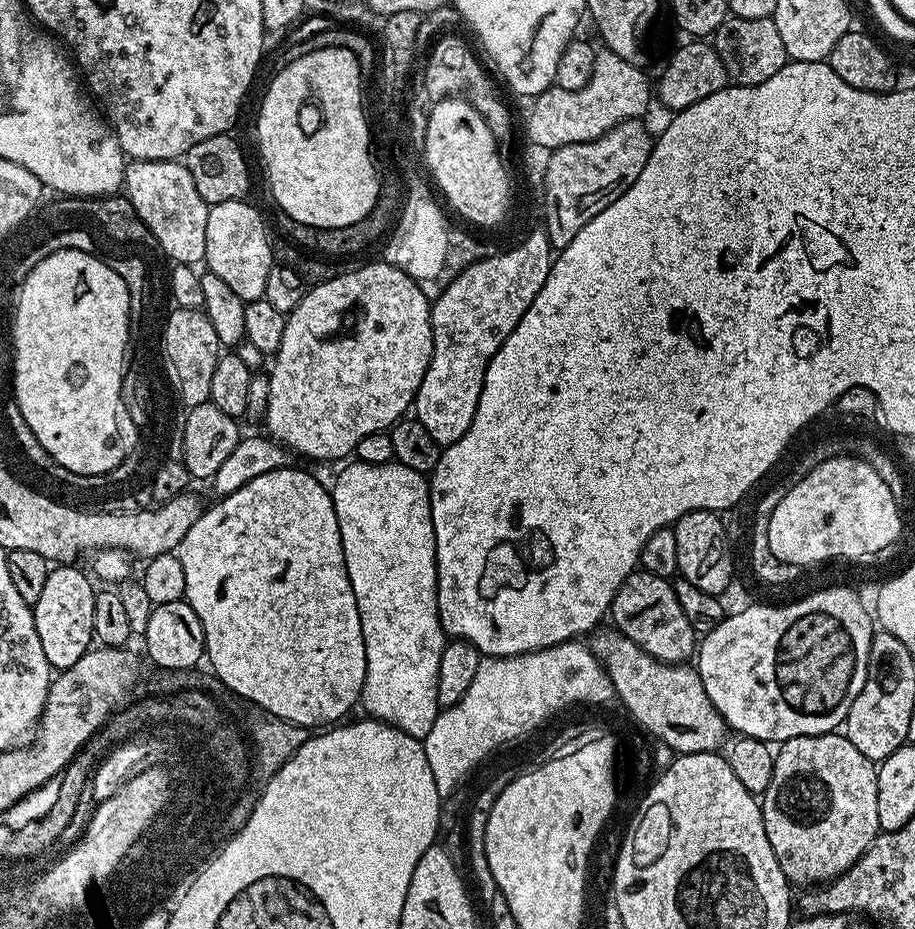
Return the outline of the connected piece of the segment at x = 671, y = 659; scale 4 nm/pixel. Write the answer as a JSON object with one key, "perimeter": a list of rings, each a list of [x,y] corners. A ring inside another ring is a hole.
{"perimeter":[[[637,570],[629,574],[622,582],[618,594],[610,609],[610,620],[613,620],[615,631],[620,632],[630,642],[634,642],[646,654],[668,664],[684,664],[693,659],[698,648],[698,633],[692,629],[686,610],[678,602],[678,596],[671,579],[655,576],[650,572]]]}

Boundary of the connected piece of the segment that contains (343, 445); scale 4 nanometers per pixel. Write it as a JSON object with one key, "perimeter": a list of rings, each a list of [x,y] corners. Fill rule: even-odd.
{"perimeter":[[[377,262],[377,264],[364,264],[353,272],[344,272],[341,276],[332,276],[321,284],[316,284],[305,291],[304,296],[294,306],[294,310],[287,313],[286,330],[282,330],[282,346],[274,353],[276,365],[268,376],[270,398],[266,402],[266,414],[263,423],[268,424],[267,435],[273,440],[279,440],[285,448],[293,453],[301,452],[312,460],[340,460],[343,456],[351,457],[356,451],[356,444],[366,438],[366,434],[374,434],[391,429],[397,420],[405,415],[404,412],[413,407],[418,386],[422,386],[422,378],[430,366],[432,357],[432,305],[430,296],[423,292],[417,281],[411,280],[405,272],[394,266]]]}

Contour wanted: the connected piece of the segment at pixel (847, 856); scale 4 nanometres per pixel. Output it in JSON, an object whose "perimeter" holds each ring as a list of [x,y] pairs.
{"perimeter":[[[839,731],[823,732],[817,736],[795,736],[783,741],[775,749],[774,755],[774,774],[770,778],[770,786],[766,786],[762,797],[762,811],[764,813],[764,825],[766,826],[766,838],[770,838],[770,850],[774,850],[774,858],[778,858],[778,866],[782,866],[782,874],[793,884],[808,884],[804,886],[823,886],[843,872],[848,872],[850,866],[854,866],[862,858],[862,854],[872,844],[873,838],[881,833],[880,823],[878,822],[878,782],[876,774],[877,765],[873,761],[867,760],[854,746],[848,741],[848,737]]]}

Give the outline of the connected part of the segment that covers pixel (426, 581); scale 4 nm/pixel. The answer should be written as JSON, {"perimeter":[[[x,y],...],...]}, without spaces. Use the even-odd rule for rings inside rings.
{"perimeter":[[[393,460],[390,463],[362,463],[351,461],[338,474],[334,486],[331,485],[334,514],[338,518],[338,530],[342,538],[342,550],[346,570],[350,578],[350,586],[354,590],[354,598],[358,602],[358,618],[362,622],[362,638],[366,646],[366,678],[364,689],[360,691],[359,703],[369,717],[383,720],[385,724],[393,724],[398,730],[413,736],[415,740],[423,741],[426,734],[430,734],[430,726],[434,726],[436,716],[442,711],[438,702],[438,666],[442,662],[442,650],[446,643],[444,628],[440,624],[440,611],[436,601],[436,539],[434,538],[434,518],[432,517],[431,487],[427,477],[408,466],[402,466]]]}

